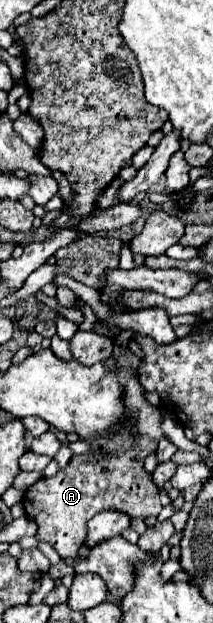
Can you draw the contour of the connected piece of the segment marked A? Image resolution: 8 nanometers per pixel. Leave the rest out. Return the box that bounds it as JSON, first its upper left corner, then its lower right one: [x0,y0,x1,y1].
[22,358,162,560]

